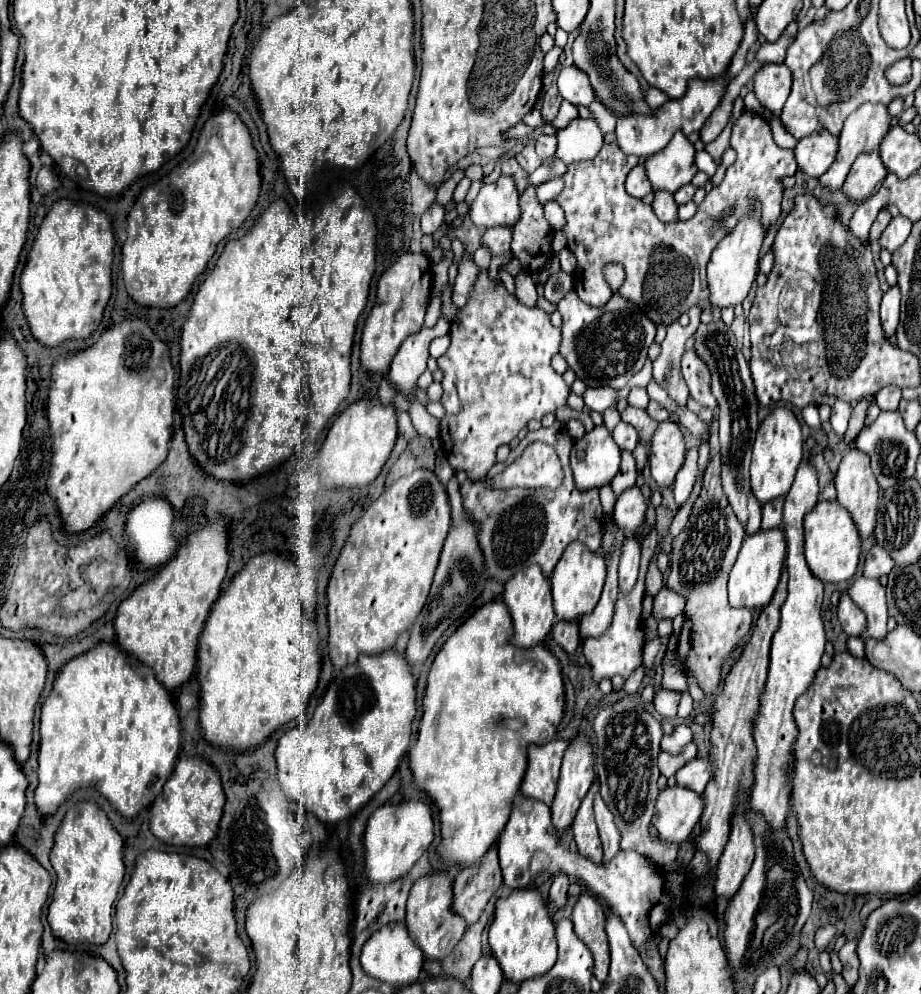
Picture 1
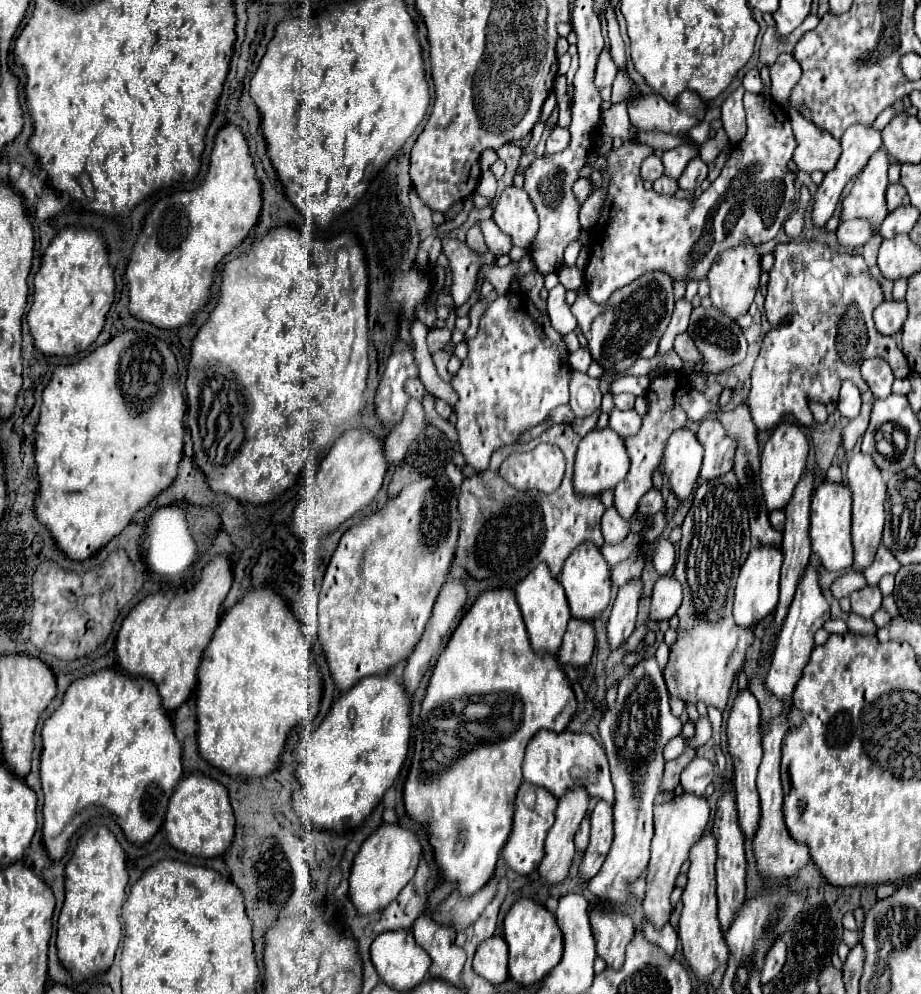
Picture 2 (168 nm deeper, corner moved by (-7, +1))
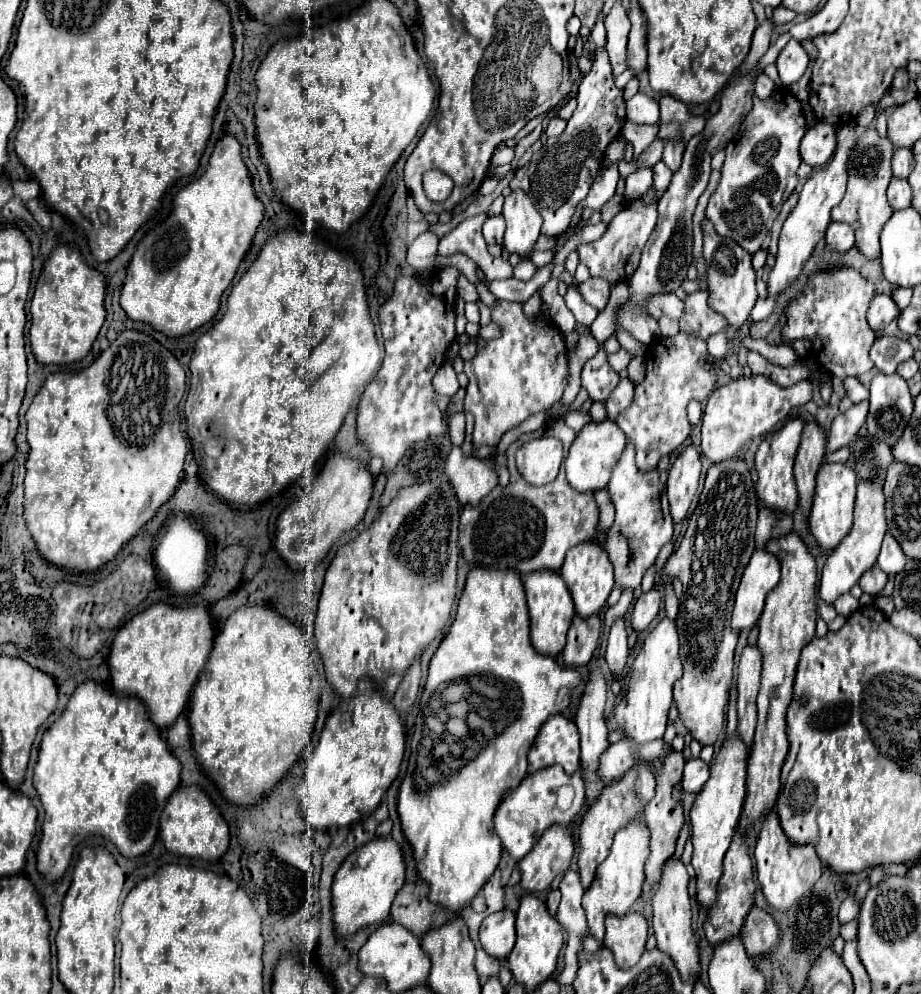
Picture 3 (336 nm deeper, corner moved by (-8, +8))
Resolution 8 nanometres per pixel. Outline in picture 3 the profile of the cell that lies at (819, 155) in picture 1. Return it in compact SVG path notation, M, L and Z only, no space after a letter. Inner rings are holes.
M825 122L811 126L801 140L801 158L809 166L823 166L835 152L835 128Z

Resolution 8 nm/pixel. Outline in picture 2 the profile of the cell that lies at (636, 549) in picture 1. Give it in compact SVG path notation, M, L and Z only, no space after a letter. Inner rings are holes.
M638 579L638 581L632 581L632 583L620 587L620 591L618 591L618 597L612 605L612 613L610 613L610 619L606 625L610 651L620 649L634 631L640 589L642 589L642 583Z

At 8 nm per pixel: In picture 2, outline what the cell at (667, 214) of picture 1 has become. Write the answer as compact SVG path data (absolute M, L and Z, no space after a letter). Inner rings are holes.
M662 175L662 179L658 179L658 181L654 183L654 189L656 189L658 193L662 193L662 195L674 195L674 193L678 191L678 183L676 183L674 179Z

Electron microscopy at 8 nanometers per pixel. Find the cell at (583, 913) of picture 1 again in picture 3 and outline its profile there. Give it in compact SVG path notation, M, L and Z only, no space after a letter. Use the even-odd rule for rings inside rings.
M637 912L605 918L603 946L613 952L619 968L631 968L637 964L641 952L645 950L647 930L647 920Z

